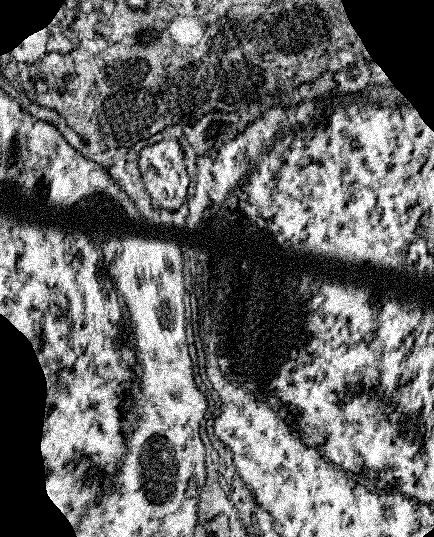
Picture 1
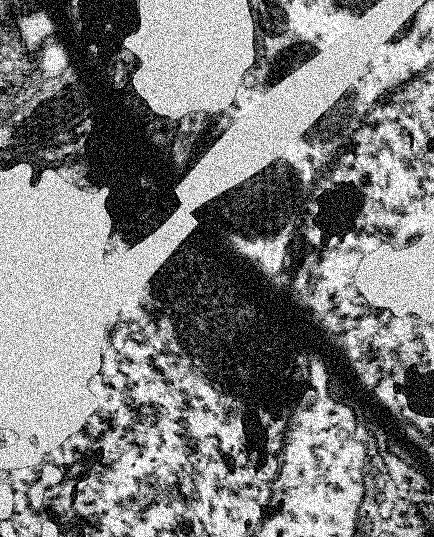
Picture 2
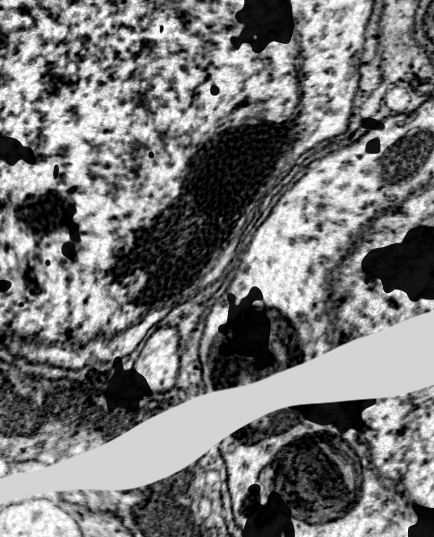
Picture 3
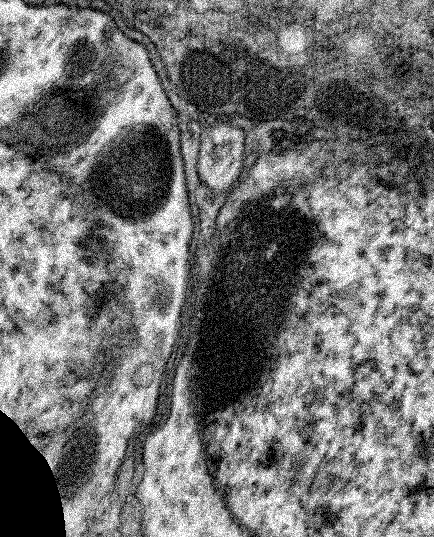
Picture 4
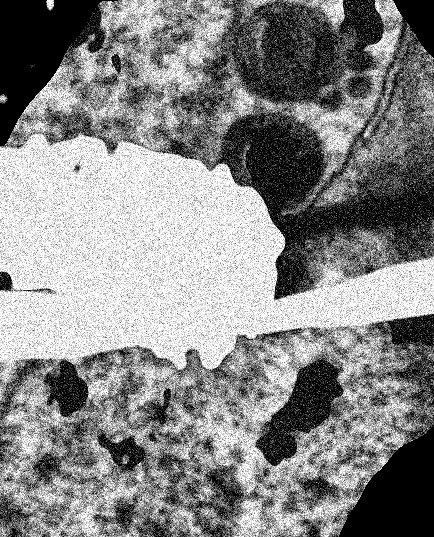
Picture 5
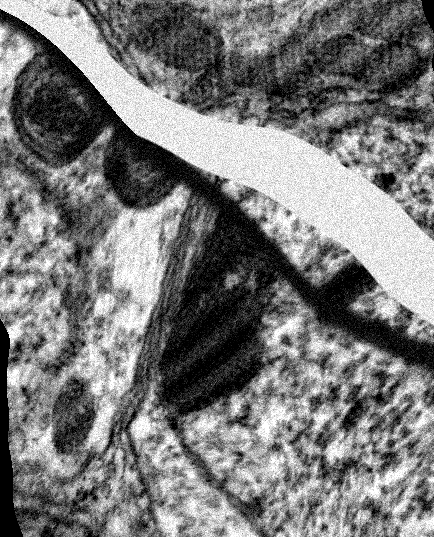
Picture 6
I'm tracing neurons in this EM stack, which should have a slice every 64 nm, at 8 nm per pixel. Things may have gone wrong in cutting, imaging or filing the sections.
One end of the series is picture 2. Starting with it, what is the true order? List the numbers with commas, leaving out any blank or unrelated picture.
2, 4, 1, 5, 3, 6

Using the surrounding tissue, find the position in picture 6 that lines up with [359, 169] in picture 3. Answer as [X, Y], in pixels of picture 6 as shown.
[103, 397]

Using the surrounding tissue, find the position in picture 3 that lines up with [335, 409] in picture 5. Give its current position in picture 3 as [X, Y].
[22, 214]

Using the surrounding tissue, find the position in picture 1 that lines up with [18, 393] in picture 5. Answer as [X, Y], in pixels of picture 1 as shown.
[326, 454]

